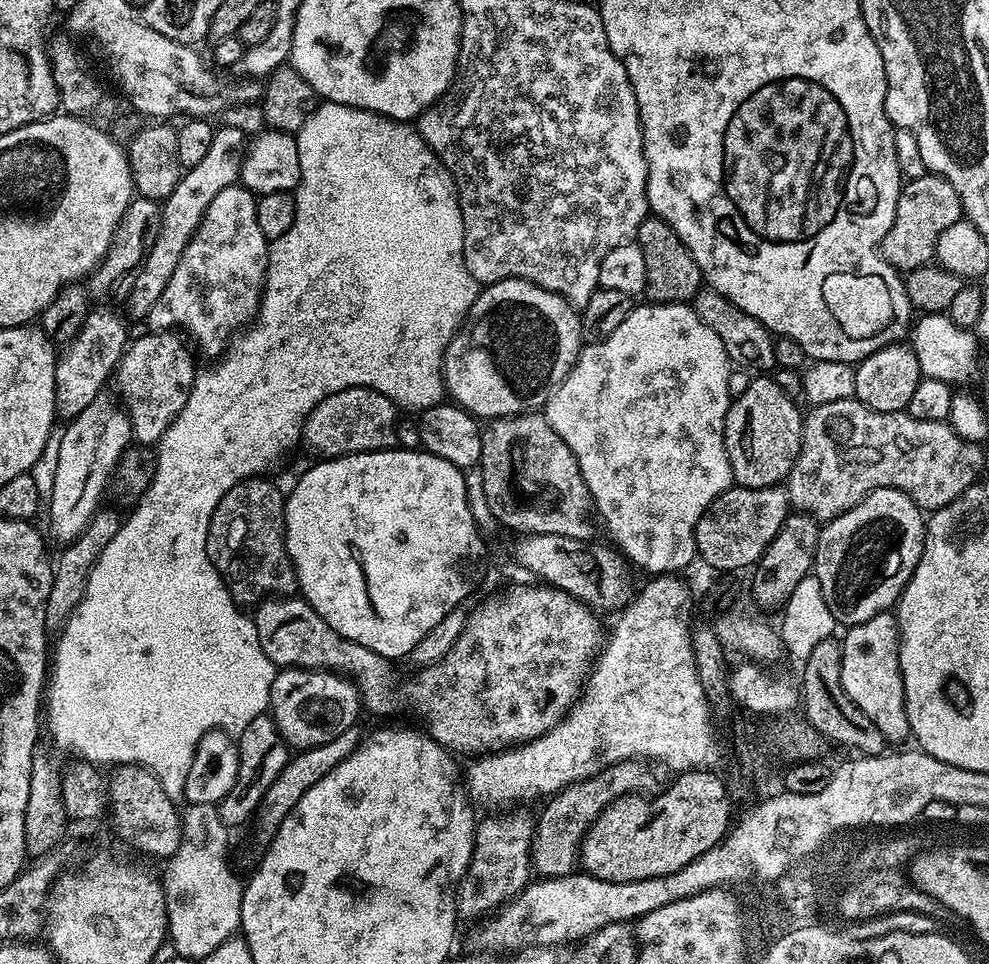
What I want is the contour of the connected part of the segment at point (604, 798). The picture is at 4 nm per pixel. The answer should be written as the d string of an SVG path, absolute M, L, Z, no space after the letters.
M624 760L578 784L571 784L551 797L543 805L545 808L541 810L540 817L535 817L534 820L531 871L545 880L573 875L581 863L580 848L584 838L604 809L623 796L651 798L661 791L662 783L651 770L653 771L647 763L639 760Z

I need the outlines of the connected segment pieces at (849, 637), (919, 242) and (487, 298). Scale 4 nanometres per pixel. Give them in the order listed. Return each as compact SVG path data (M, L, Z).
M891 611L874 614L866 622L853 624L842 636L840 646L840 669L842 686L846 694L878 726L885 741L892 746L900 746L909 739L912 727L906 714L904 701L904 683L900 673L900 629L896 627L896 618Z
M925 174L917 180L907 181L900 189L898 206L894 210L894 222L886 230L886 238L878 249L887 264L892 264L901 273L907 274L914 268L933 263L938 240L942 232L962 219L960 199L946 182L946 178L935 174Z
M503 280L489 284L477 295L468 317L452 335L444 351L442 375L447 395L471 416L484 422L502 416L523 416L543 409L554 390L580 357L580 317L563 296L528 280Z

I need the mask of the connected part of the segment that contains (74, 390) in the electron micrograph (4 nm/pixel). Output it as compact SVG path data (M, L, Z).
M93 307L85 319L85 324L81 326L80 333L63 349L62 355L57 359L54 394L56 411L61 417L71 418L82 414L86 406L101 399L100 391L103 390L104 383L113 379L120 359L124 357L130 343L129 321L121 316L112 308Z

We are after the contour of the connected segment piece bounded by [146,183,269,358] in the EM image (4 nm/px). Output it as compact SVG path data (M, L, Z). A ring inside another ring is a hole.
M239 183L214 194L214 202L210 202L198 230L190 238L186 250L182 250L182 259L174 269L170 282L166 282L166 290L162 290L158 302L154 302L154 310L150 310L146 321L149 329L189 332L206 355L220 358L225 355L229 341L255 321L256 315L260 313L267 276L269 246L269 241L259 229L256 201L257 197Z

